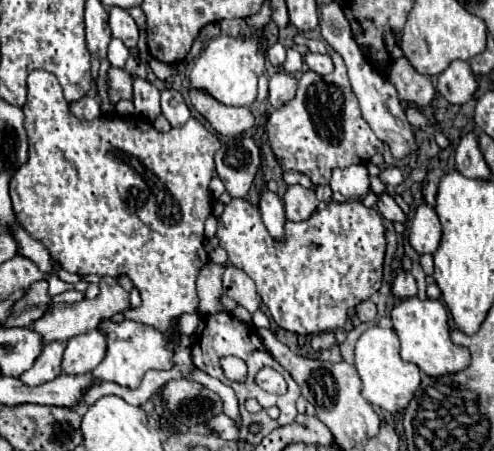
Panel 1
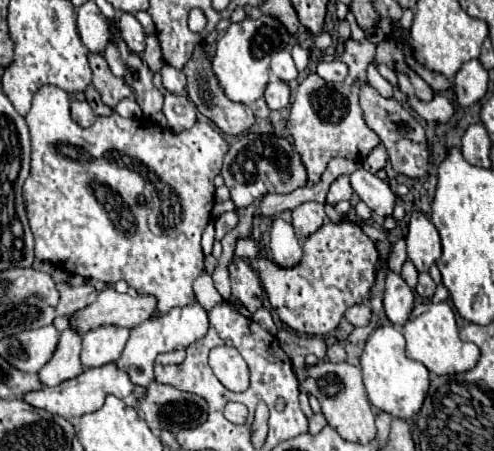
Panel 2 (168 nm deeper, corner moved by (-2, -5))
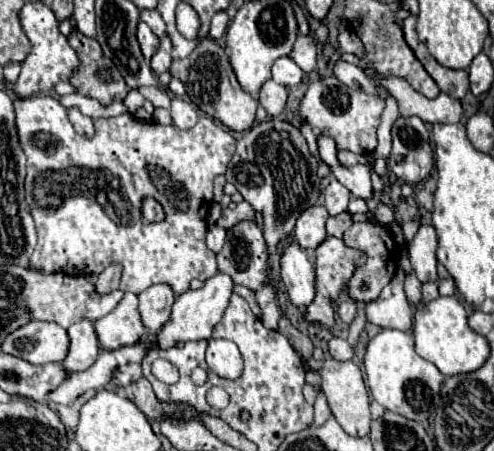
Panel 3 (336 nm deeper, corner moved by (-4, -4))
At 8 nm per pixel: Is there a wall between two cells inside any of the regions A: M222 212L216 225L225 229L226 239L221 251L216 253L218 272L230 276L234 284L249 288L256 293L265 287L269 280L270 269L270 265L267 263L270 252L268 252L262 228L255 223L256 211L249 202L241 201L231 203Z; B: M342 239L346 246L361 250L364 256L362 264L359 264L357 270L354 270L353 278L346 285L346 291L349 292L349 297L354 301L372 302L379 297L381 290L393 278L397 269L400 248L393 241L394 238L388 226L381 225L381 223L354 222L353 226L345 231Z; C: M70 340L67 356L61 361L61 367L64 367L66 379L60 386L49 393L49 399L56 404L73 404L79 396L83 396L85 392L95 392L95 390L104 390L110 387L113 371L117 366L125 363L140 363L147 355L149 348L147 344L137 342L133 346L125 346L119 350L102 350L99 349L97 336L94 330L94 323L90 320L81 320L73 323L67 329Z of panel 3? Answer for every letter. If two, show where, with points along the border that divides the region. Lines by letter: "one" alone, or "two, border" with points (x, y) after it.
A: two, border (254, 222), (251, 219), (239, 221), (226, 231)
B: one
C: two, border (100, 351), (93, 363), (83, 370), (71, 373), (68, 378)

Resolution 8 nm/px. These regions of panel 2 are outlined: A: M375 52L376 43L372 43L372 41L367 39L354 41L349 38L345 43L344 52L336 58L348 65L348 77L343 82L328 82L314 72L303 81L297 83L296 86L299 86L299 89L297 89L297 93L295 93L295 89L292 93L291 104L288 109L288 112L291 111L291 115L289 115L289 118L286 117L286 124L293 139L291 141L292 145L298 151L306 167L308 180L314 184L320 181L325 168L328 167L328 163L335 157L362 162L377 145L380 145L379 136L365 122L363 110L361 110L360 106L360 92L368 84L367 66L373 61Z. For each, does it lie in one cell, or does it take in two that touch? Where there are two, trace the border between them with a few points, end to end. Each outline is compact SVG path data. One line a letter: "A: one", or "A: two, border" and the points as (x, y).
A: one

